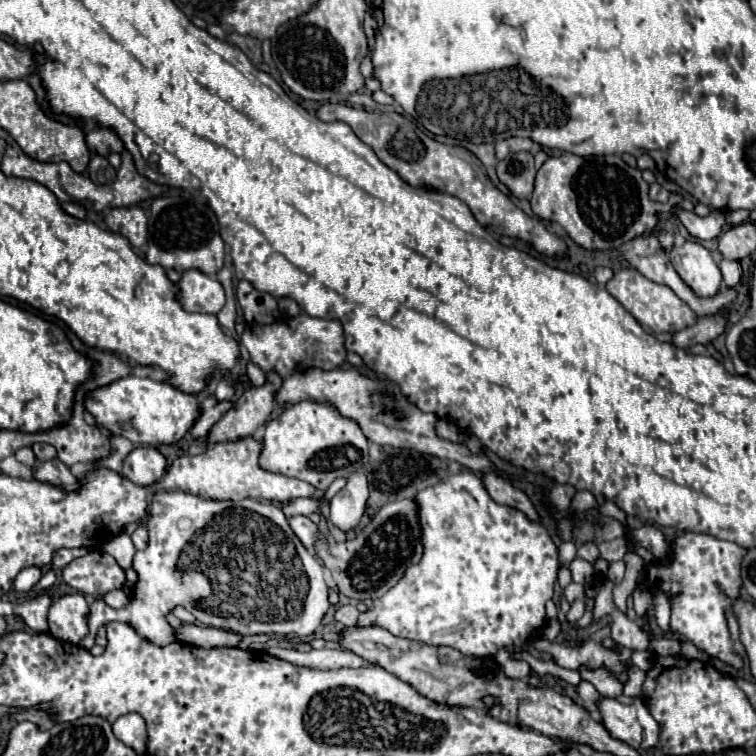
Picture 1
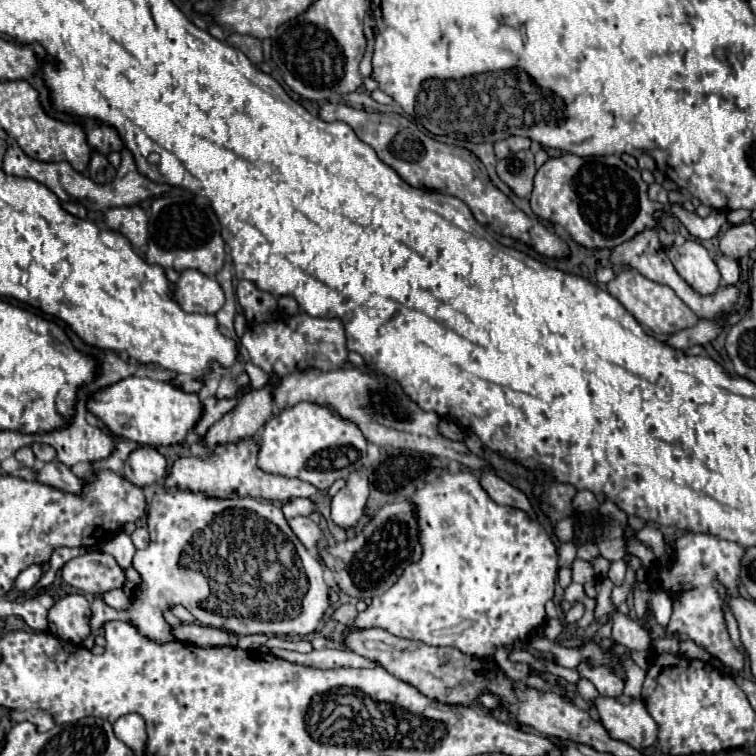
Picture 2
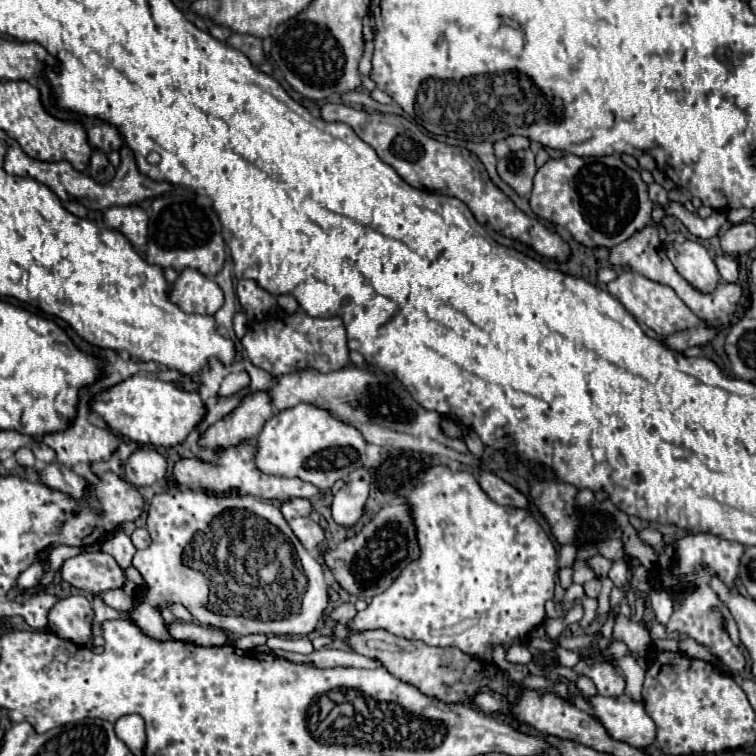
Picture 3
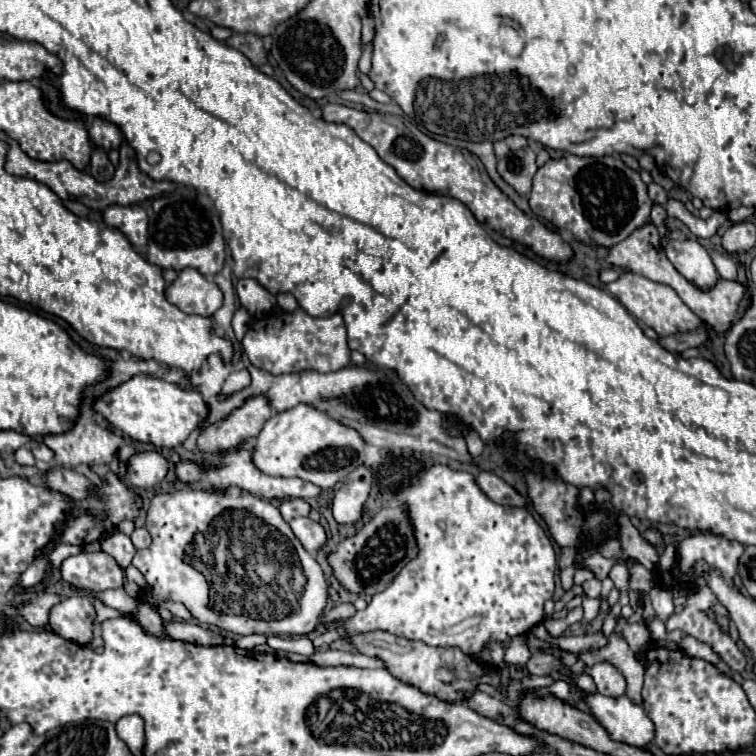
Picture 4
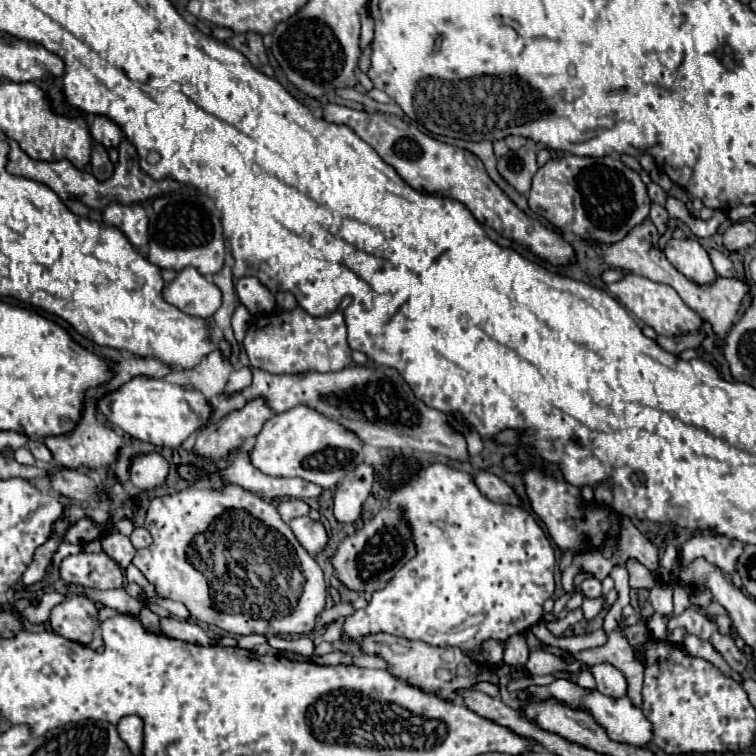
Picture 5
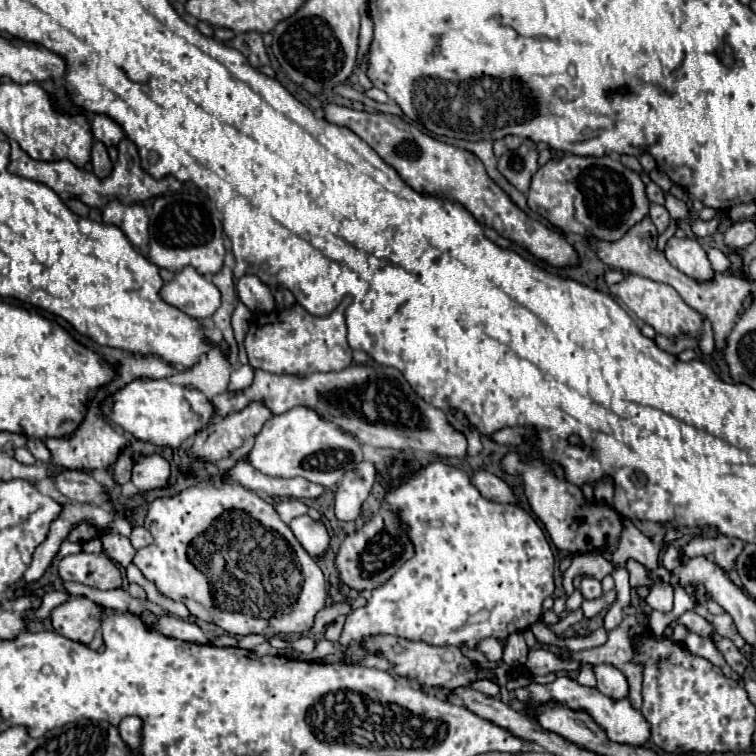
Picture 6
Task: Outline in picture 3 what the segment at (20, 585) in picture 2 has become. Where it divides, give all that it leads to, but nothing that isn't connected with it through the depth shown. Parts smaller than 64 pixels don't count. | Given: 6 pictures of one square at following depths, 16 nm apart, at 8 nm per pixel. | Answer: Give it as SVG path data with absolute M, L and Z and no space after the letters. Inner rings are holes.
M36 560L36 564L32 564L28 570L24 570L20 574L18 586L20 588L32 588L32 586L36 586L42 580L42 576L44 576L46 564L48 564L48 560Z

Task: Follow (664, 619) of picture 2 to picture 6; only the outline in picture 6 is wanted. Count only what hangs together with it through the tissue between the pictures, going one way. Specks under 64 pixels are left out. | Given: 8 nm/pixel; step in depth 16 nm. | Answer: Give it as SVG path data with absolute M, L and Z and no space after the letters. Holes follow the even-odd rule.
M654 584L646 596L646 602L654 608L654 610L662 610L668 612L672 610L672 586L670 584Z

